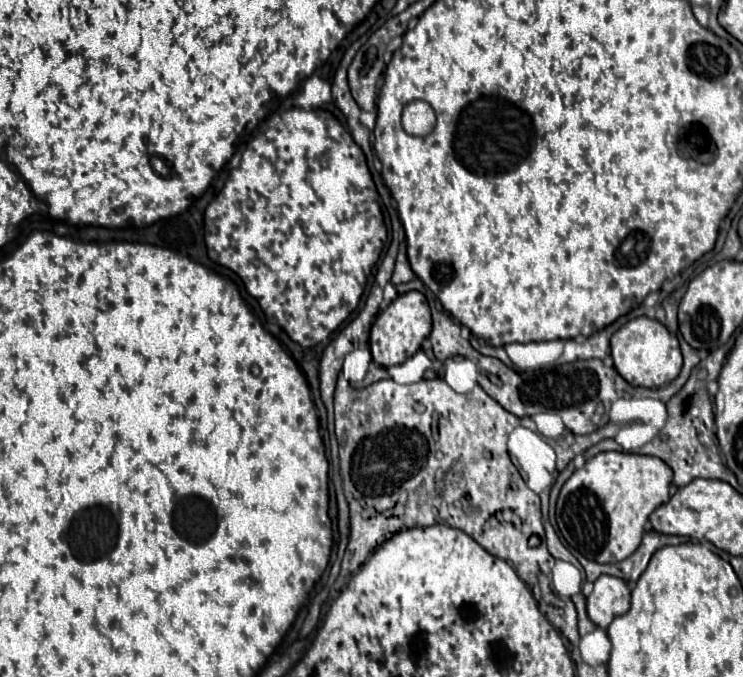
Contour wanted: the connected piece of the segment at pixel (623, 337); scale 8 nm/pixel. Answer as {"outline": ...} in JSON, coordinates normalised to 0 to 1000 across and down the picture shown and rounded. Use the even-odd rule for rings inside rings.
{"outline":[[[855,468],[836,480],[822,498],[822,527],[830,551],[852,572],[890,572],[903,566],[919,539],[913,499],[884,471]]]}

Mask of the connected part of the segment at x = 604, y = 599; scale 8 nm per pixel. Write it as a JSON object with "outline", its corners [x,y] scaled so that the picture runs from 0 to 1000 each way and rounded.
{"outline":[[[809,849],[801,858],[798,876],[790,882],[790,908],[803,926],[817,929],[828,908],[847,903],[847,894],[849,873],[844,861],[825,849]]]}

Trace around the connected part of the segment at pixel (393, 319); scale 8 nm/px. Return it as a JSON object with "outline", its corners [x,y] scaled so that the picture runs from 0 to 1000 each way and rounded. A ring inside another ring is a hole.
{"outline":[[[564,430],[542,433],[518,459],[510,462],[498,486],[497,507],[502,533],[515,542],[545,536],[553,524],[559,524],[567,516],[567,507],[577,492],[580,492],[580,456],[575,451],[572,436]]]}

